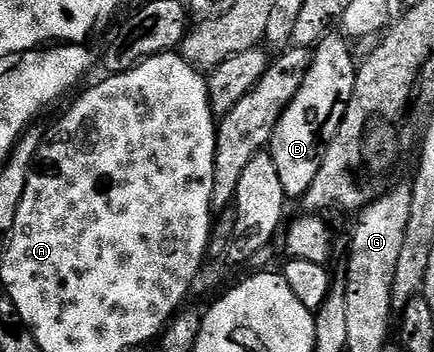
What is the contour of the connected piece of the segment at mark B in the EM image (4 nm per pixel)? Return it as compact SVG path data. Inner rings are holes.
M328 36L314 47L305 78L293 100L280 114L269 139L269 153L277 168L277 176L281 176L281 188L291 200L302 199L313 184L313 176L317 176L327 145L333 136L337 136L337 128L341 128L345 108L353 96L357 66L351 63L346 44L335 37Z

